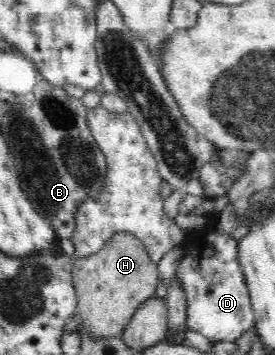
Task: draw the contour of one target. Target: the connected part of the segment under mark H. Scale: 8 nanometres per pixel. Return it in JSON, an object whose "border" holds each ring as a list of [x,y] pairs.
{"border":[[[117,232],[97,253],[78,258],[72,266],[72,282],[77,292],[76,313],[81,318],[80,327],[93,338],[121,336],[139,305],[155,295],[159,283],[157,264],[151,260],[143,242],[129,232]]]}

